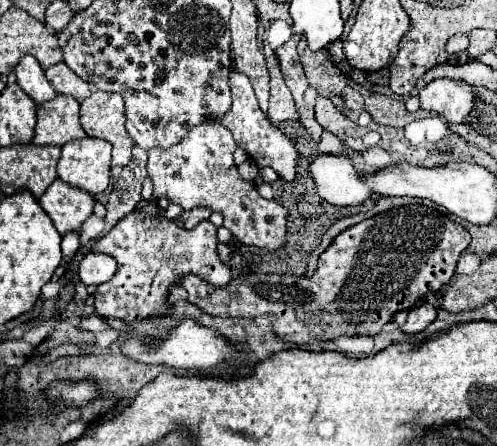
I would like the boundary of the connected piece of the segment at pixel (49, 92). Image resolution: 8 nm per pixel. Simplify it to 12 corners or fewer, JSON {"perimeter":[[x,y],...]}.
{"perimeter":[[34,56],[16,66],[18,84],[36,102],[56,96]]}

